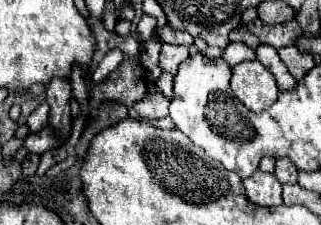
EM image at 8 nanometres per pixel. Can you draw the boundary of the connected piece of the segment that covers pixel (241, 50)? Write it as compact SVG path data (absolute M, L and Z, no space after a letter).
M230 42L228 48L224 50L222 58L224 58L230 66L236 66L236 64L240 64L242 60L252 60L252 58L254 58L254 50L248 48L248 46L242 44L242 42Z

